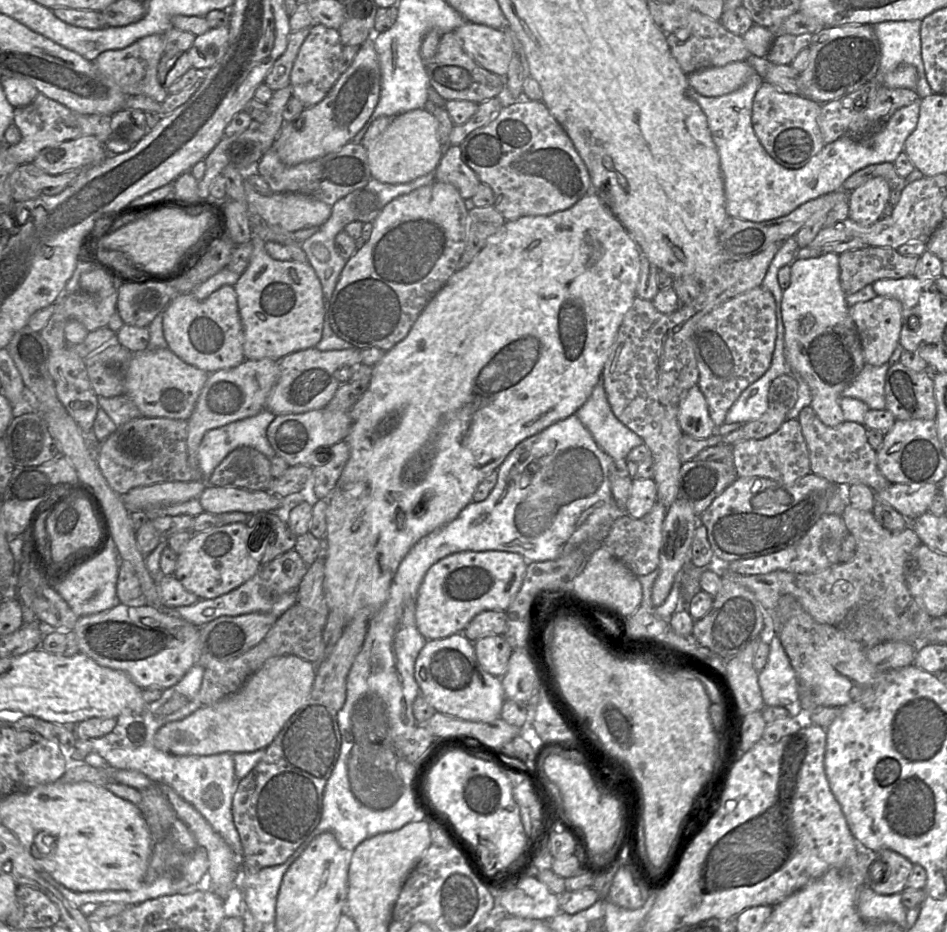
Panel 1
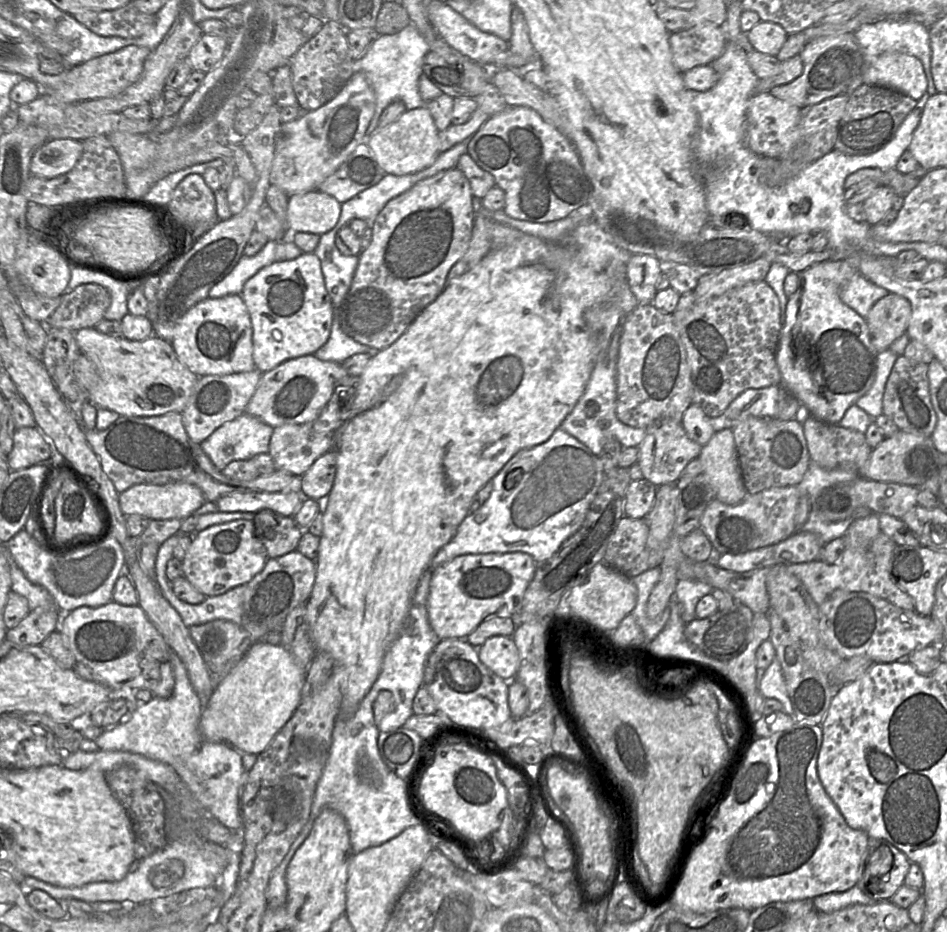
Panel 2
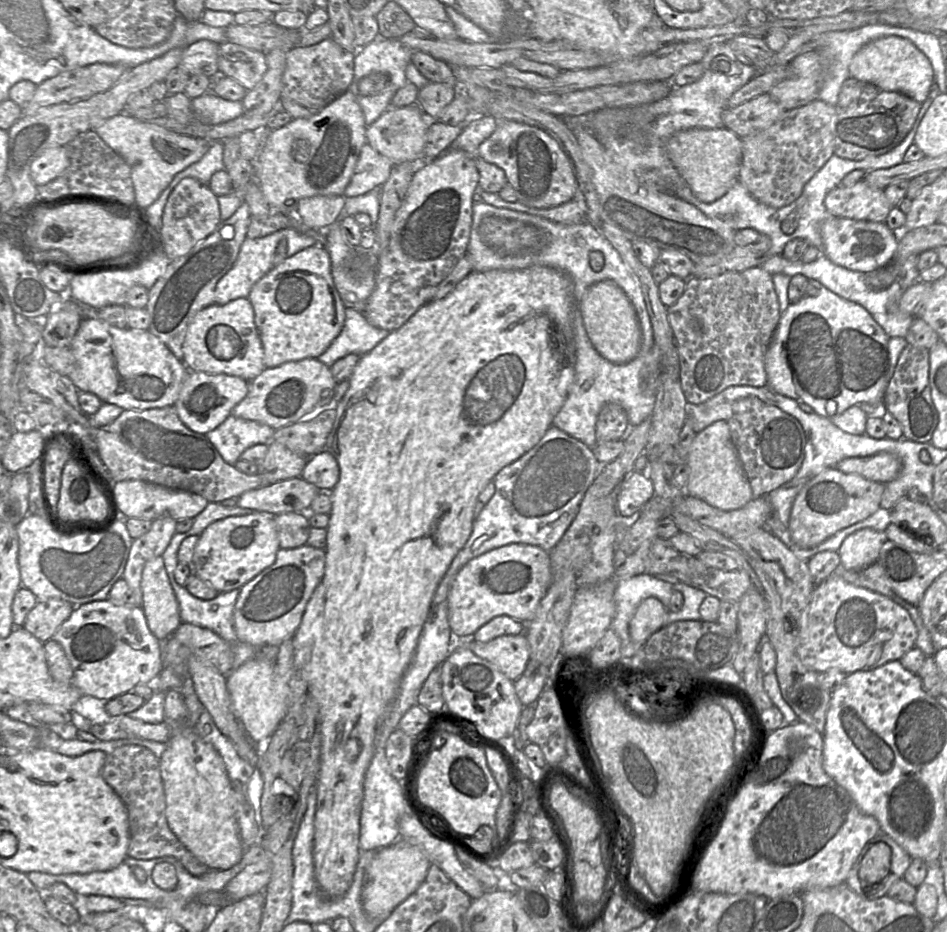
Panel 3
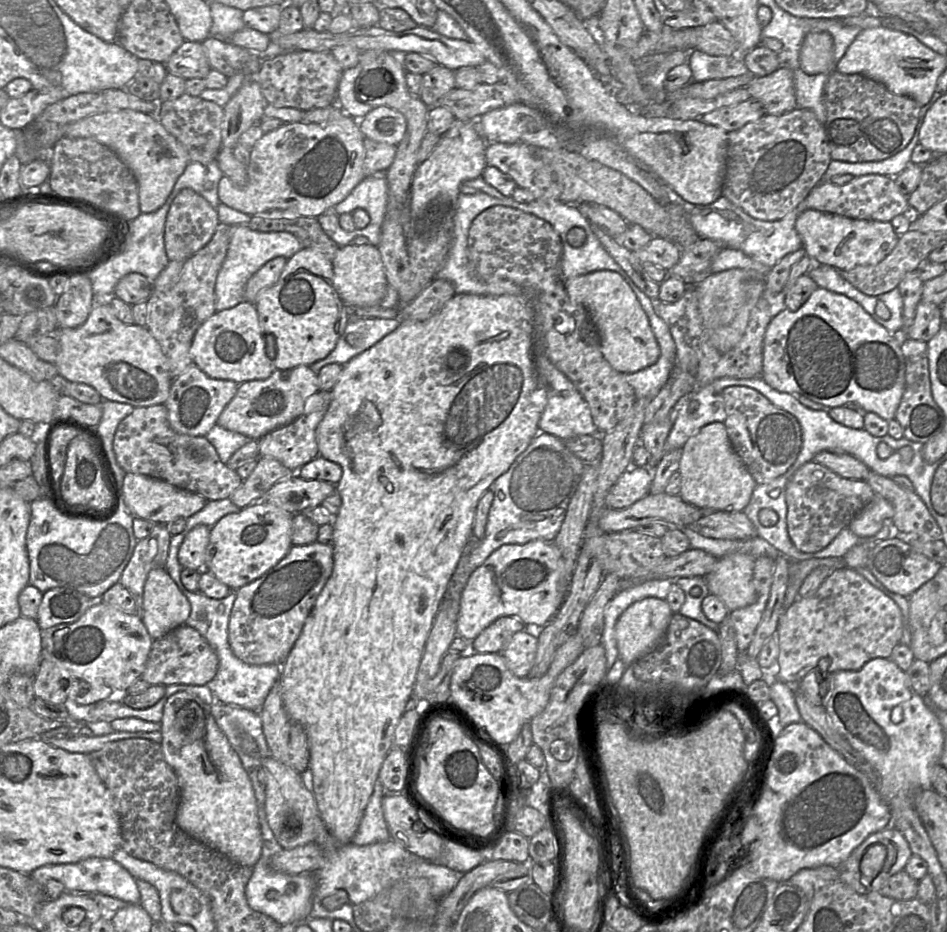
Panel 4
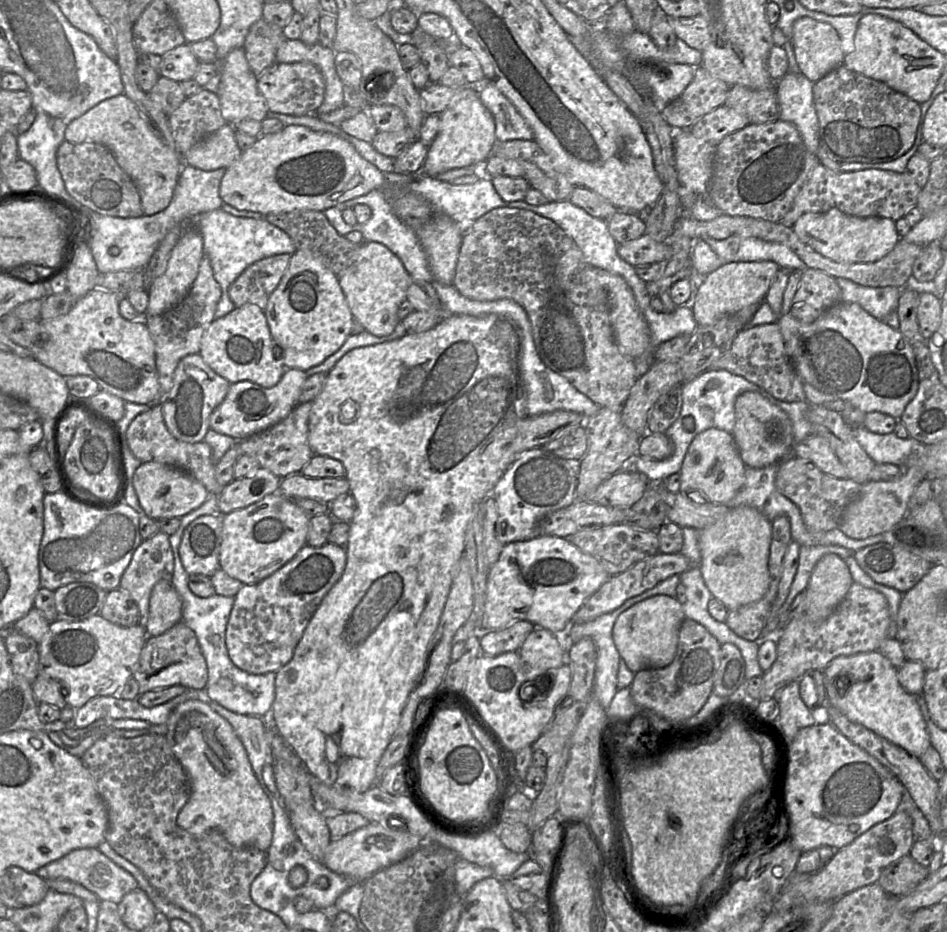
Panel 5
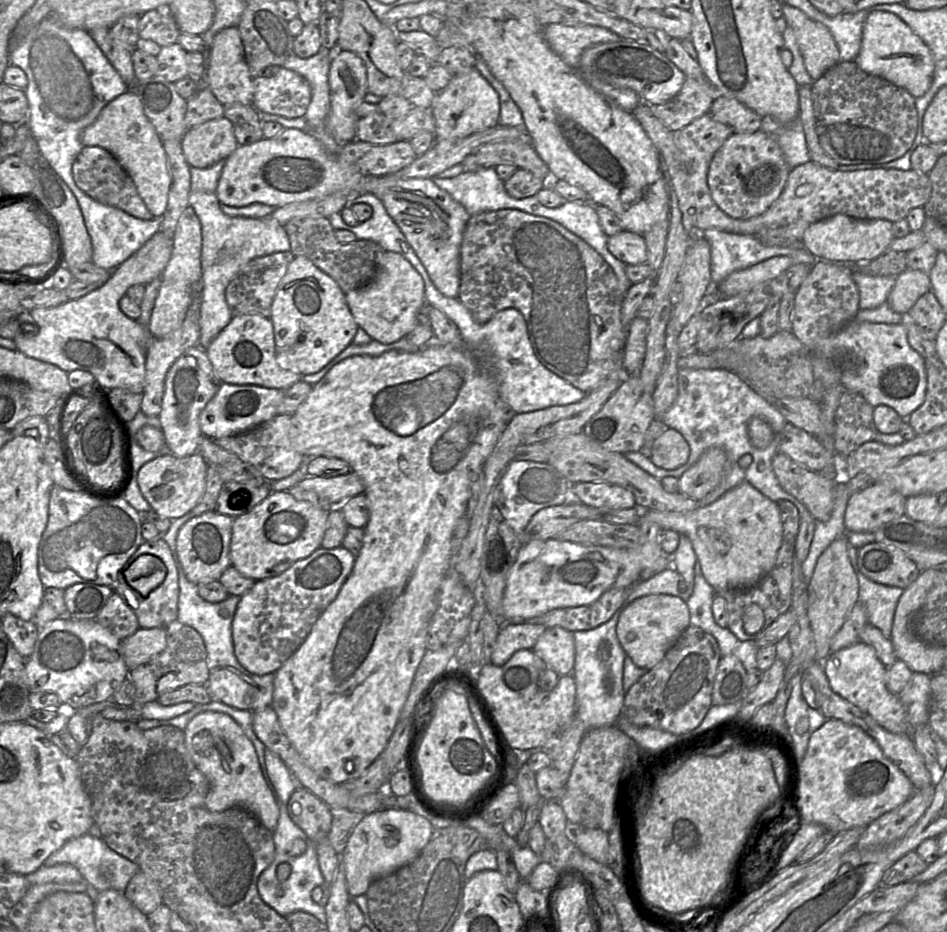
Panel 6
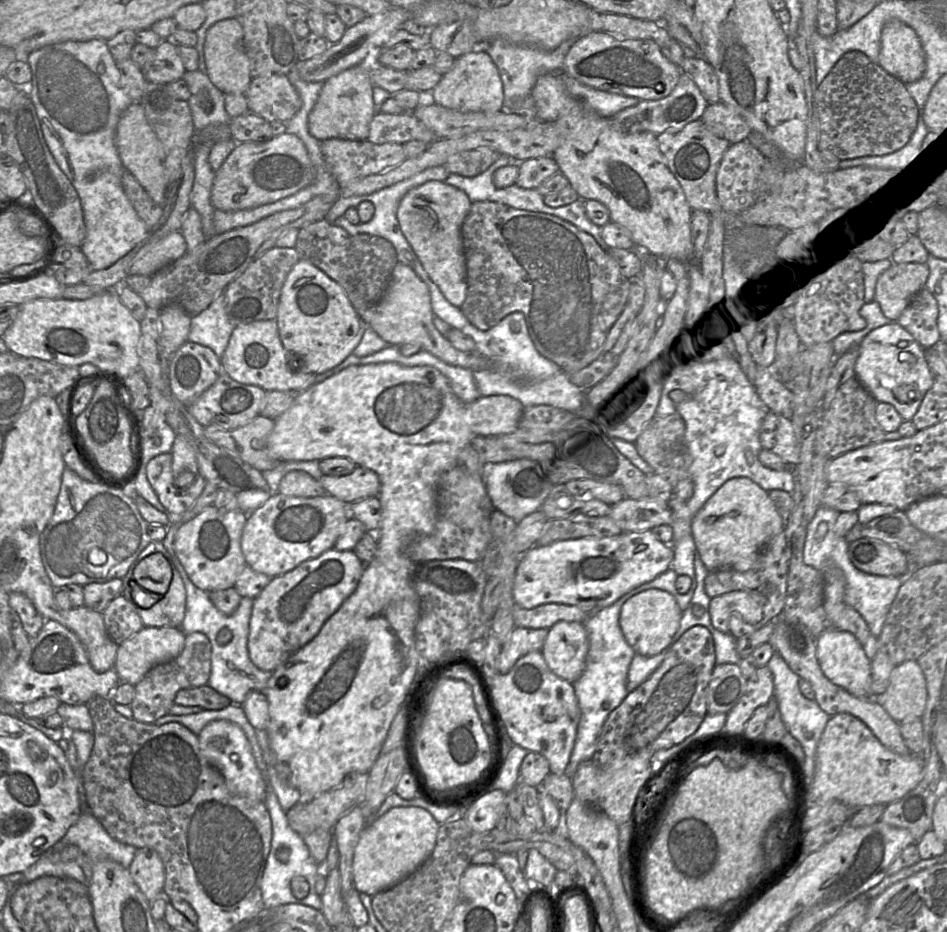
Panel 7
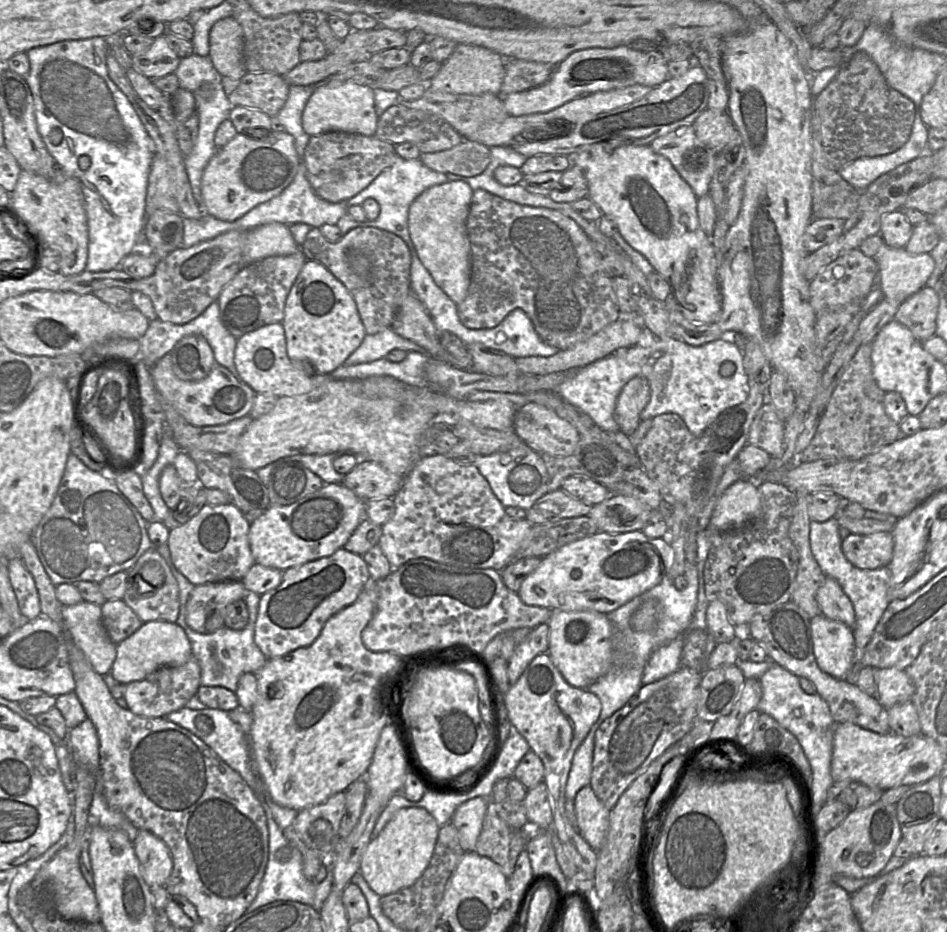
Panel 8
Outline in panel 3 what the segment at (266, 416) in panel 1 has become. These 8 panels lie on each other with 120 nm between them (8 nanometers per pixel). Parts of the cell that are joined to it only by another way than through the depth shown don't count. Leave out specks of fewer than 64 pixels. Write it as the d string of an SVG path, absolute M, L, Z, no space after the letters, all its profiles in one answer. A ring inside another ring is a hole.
M230 414L220 425L205 435L223 460L235 465L247 448L256 444L268 444L274 432L275 429L266 424Z

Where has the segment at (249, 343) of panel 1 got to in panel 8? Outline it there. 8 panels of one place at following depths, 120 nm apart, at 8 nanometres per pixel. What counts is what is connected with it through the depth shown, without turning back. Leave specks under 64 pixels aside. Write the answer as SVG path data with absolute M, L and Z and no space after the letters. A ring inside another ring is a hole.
M306 260L291 287L281 323L288 357L293 363L308 361L319 374L330 374L343 365L366 335L350 292L324 265L312 260Z

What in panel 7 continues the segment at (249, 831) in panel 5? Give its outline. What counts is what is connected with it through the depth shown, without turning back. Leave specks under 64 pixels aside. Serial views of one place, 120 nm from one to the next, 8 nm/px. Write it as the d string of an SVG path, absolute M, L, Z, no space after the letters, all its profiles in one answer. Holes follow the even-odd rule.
M214 720L208 723L197 737L203 756L223 775L231 792L265 803L265 780L256 765L250 743L237 724L228 720Z

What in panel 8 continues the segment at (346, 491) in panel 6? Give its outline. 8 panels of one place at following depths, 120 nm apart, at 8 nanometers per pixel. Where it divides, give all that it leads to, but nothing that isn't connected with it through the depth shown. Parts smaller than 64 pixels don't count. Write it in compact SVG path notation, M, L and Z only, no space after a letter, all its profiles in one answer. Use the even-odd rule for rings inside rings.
M359 459L358 464L344 475L342 484L361 499L368 501L393 497L401 488L403 478L377 462Z

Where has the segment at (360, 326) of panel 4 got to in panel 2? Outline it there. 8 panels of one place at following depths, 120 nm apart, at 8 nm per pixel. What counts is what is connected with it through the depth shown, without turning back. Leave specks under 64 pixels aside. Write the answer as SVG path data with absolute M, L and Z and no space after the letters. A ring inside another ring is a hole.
M339 308L333 309L333 321L329 339L313 355L319 360L342 363L357 353L373 353L375 350L347 336L340 327Z

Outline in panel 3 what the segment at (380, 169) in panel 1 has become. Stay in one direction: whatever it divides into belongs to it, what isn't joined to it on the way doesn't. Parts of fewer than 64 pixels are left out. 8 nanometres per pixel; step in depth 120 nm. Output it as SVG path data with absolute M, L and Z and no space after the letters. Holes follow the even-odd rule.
M417 105L390 107L366 128L366 143L388 157L394 165L424 157L430 120Z

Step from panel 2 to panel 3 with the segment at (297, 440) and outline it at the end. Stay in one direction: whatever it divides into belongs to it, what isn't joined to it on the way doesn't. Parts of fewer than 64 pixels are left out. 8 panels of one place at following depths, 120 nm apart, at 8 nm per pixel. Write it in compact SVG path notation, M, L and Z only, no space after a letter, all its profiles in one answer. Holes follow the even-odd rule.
M271 440L264 461L259 467L263 486L282 480L301 477L309 457L294 453L283 444Z

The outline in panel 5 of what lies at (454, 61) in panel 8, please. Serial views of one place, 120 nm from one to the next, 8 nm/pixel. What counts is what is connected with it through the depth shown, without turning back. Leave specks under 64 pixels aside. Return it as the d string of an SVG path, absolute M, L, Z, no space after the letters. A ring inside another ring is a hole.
M469 85L460 88L439 117L439 132L428 148L421 171L430 177L437 177L455 168L482 166L497 141L494 118L483 105L477 89Z

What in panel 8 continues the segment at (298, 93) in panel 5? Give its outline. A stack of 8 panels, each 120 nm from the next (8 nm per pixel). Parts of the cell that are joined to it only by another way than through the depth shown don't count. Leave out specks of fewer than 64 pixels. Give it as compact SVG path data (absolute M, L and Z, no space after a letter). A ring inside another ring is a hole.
M247 72L228 100L232 106L259 110L269 117L275 117L286 103L289 89L290 85L280 75Z

